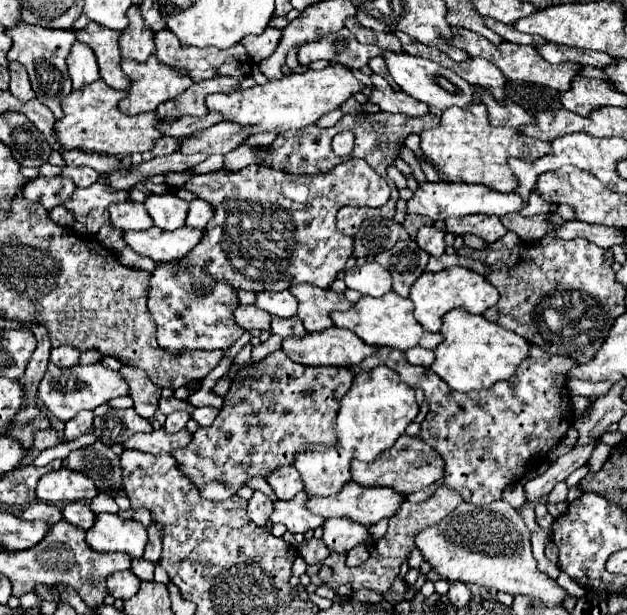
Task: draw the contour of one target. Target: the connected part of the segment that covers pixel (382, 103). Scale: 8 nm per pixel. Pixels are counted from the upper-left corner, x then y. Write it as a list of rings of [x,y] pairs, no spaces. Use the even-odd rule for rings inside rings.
[[[371,74],[371,94],[369,94],[369,102],[377,104],[383,112],[399,112],[399,114],[407,114],[407,116],[423,116],[427,114],[427,104],[411,98],[409,94],[401,92],[401,90],[393,90],[387,80],[379,74]]]

